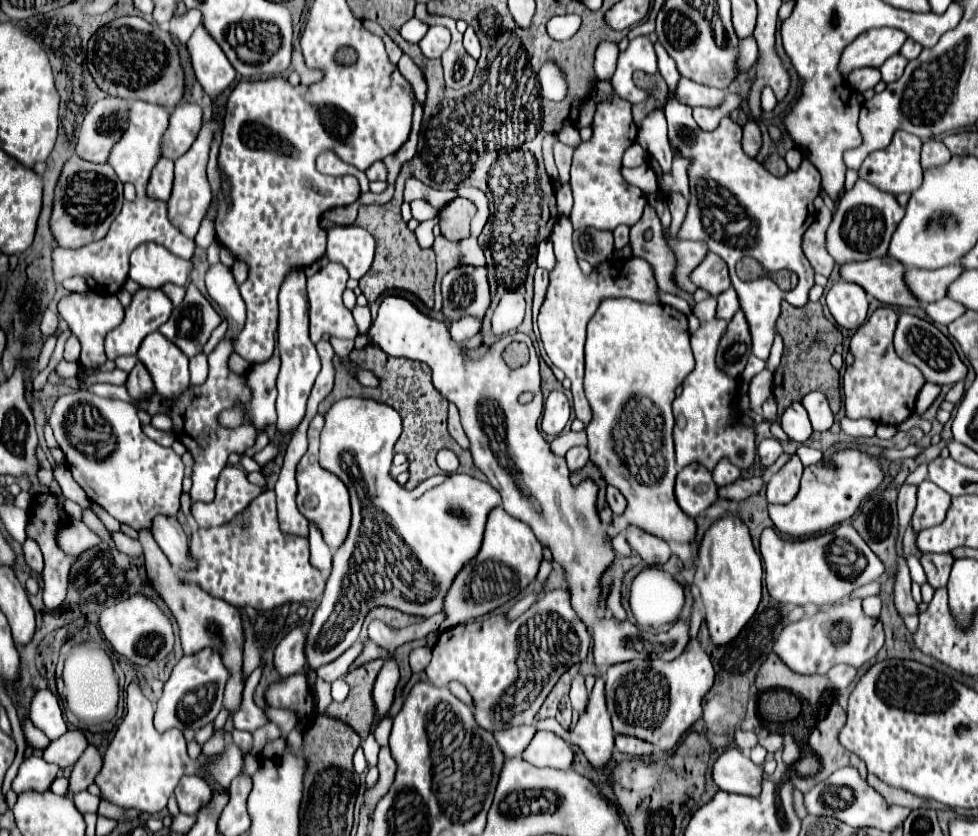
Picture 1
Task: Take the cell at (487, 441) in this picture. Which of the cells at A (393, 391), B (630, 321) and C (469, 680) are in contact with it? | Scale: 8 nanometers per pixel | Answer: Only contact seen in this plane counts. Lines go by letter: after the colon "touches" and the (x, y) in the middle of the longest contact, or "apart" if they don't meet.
A: touches (413, 360)
B: touches (606, 535)
C: touches (575, 611)

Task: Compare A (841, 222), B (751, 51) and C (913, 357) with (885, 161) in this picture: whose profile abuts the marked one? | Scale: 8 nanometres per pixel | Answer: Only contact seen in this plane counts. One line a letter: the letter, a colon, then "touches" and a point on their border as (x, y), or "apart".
A: touches (876, 186)
B: apart
C: apart

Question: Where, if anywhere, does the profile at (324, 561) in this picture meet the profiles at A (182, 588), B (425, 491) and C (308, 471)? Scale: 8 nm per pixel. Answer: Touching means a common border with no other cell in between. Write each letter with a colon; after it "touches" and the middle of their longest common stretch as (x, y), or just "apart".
A: apart
B: touches (331, 565)
C: touches (322, 537)

